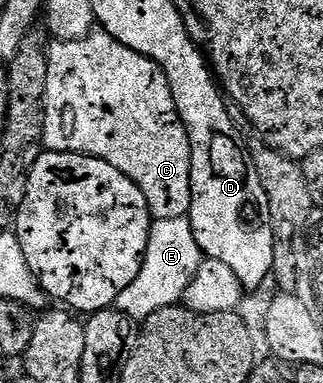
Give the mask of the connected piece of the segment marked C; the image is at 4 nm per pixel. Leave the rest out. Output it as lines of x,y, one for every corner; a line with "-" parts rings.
97,29
81,42
61,42
56,40
48,46
47,60
49,61
49,77
46,78
46,103
43,116
43,141
42,146
49,151
73,152
78,155
91,155
95,159
105,160
113,165
119,172
125,173
130,180
141,189
147,207
151,210
152,220
163,218
181,218
186,216
191,209
191,136
182,119
179,110
175,107
175,92
163,73
163,68
152,59
131,51
127,46
112,37
107,31

